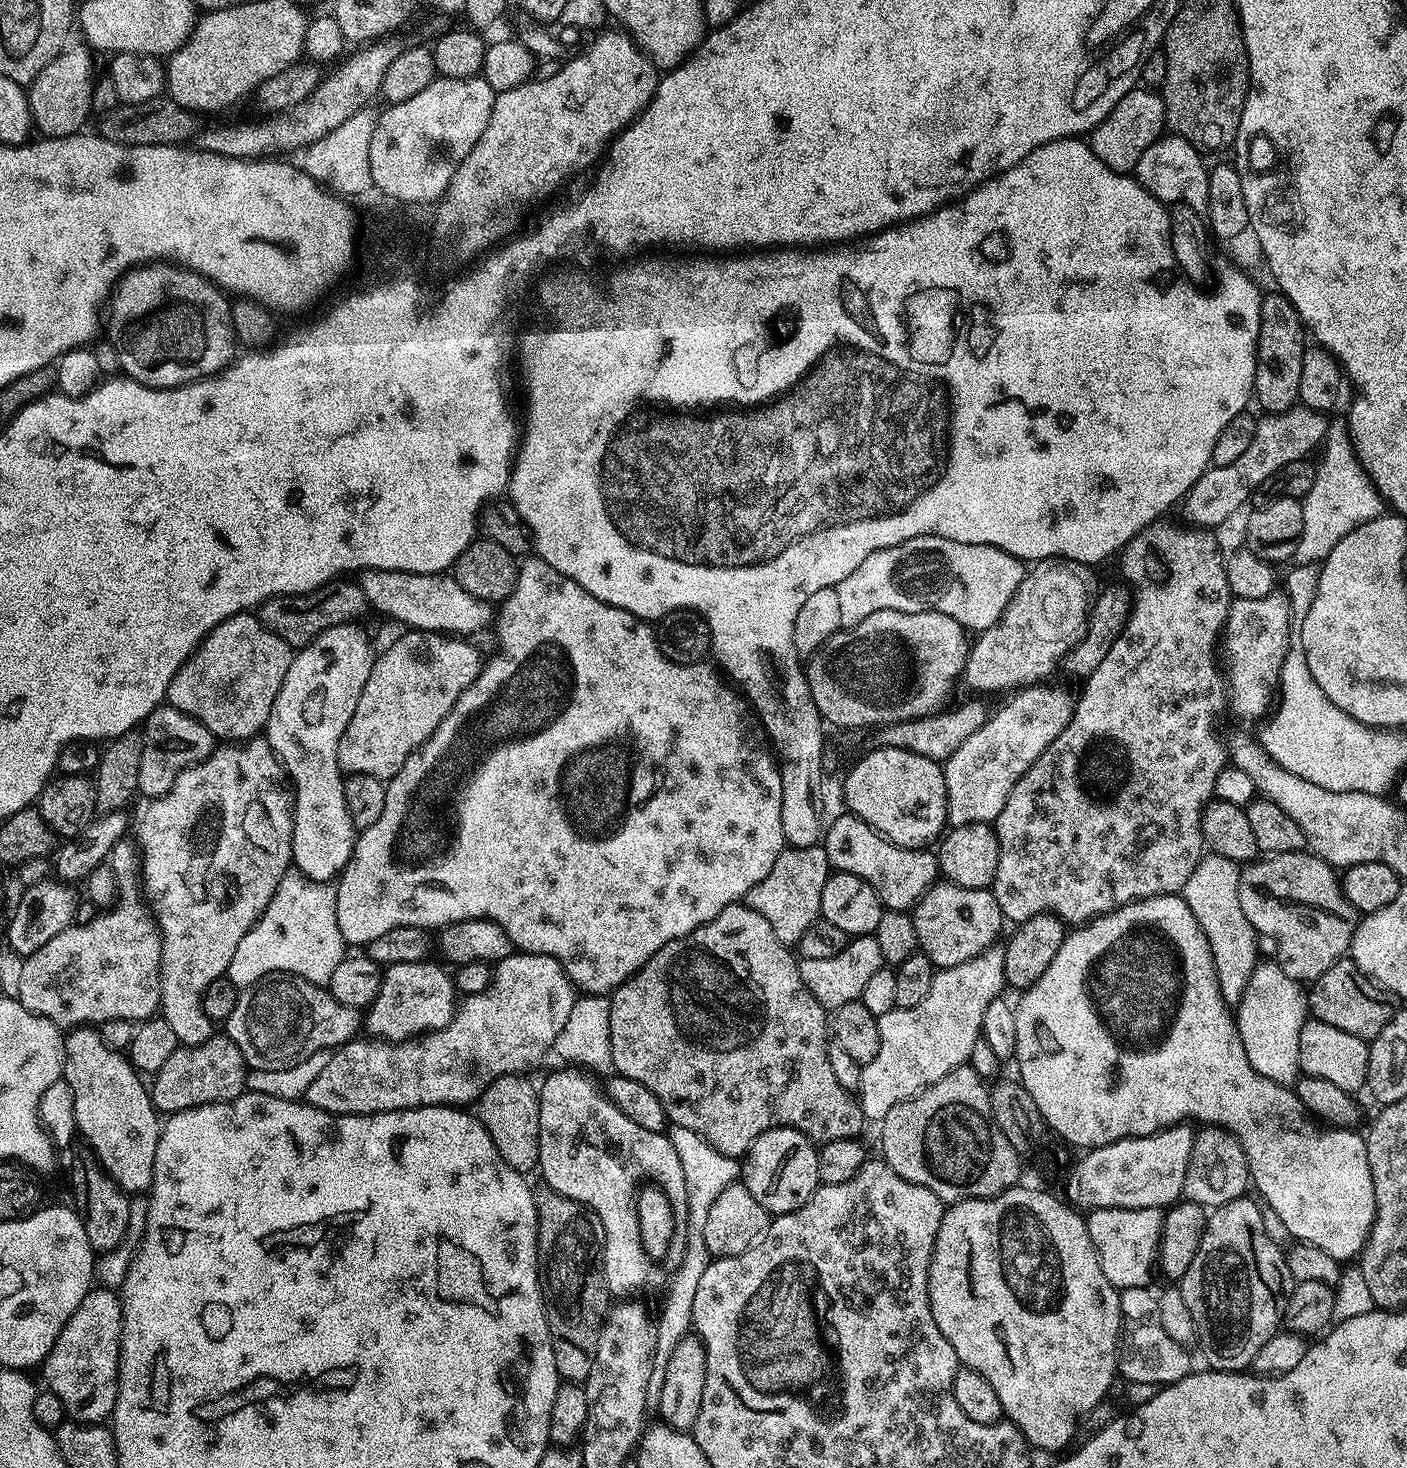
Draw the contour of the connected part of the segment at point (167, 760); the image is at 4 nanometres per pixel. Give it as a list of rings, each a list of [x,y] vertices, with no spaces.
[[[171,706],[155,708],[142,725],[142,735],[144,745],[142,762],[138,766],[136,790],[141,797],[144,795],[147,798],[165,796],[170,786],[174,786],[180,772],[206,759],[218,744],[217,737],[210,730],[206,730],[202,722]]]

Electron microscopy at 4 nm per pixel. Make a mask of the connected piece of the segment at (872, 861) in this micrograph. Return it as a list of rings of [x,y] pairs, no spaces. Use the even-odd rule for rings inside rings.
[[[855,814],[844,815],[827,825],[822,846],[828,855],[829,865],[835,871],[862,878],[862,882],[876,891],[881,905],[893,912],[908,912],[915,908],[924,893],[938,880],[938,856],[935,851],[928,848],[899,848]]]

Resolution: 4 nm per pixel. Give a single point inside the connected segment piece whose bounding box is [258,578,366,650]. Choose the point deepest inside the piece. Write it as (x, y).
(298, 619)

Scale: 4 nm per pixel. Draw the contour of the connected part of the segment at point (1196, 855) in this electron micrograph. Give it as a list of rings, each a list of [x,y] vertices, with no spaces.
[[[1168,518],[1156,520],[1142,529],[1125,548],[1120,549],[1120,572],[1125,576],[1121,577],[1134,589],[1126,626],[1114,646],[1110,646],[1110,654],[1106,654],[1105,660],[1098,665],[1098,670],[1094,670],[1083,681],[1084,693],[1075,701],[1072,717],[1062,734],[1058,734],[1056,741],[1026,770],[1014,790],[1010,790],[1006,806],[1002,806],[1002,814],[998,814],[994,822],[1000,853],[998,874],[990,890],[996,896],[1005,921],[1019,922],[1034,918],[1034,914],[1039,912],[1053,912],[1065,925],[1079,926],[1104,912],[1113,912],[1131,900],[1180,894],[1186,880],[1205,855],[1200,814],[1204,811],[1205,804],[1213,799],[1215,779],[1226,765],[1226,746],[1216,737],[1216,724],[1212,721],[1219,714],[1220,707],[1224,708],[1226,704],[1226,687],[1218,667],[1218,639],[1234,597],[1226,582],[1226,556],[1223,551],[1220,553],[1220,544],[1215,536],[1217,533],[1203,526],[1181,524],[1171,524]]]

